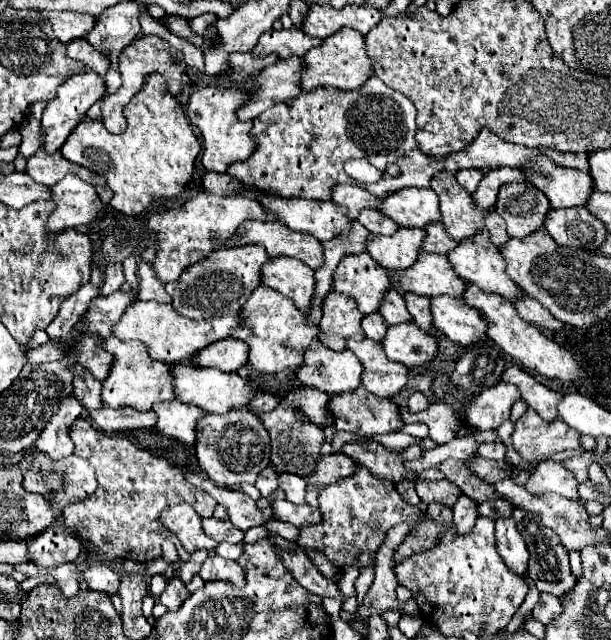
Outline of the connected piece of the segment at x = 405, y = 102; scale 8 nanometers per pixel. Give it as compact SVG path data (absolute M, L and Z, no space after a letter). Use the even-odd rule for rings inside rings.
M370 76L360 90L316 88L312 92L302 92L288 102L276 104L254 120L252 136L256 138L256 150L250 158L234 162L228 168L228 176L236 178L242 186L274 192L284 198L298 196L308 200L330 200L334 186L356 182L344 172L344 162L350 158L366 158L374 168L382 172L382 178L374 184L356 182L358 186L380 198L386 198L388 194L410 186L428 188L430 180L442 170L454 174L464 168L530 166L538 160L538 156L548 156L556 166L588 172L588 152L558 152L544 146L526 148L506 142L486 128L482 130L482 134L478 134L472 146L468 146L468 150L452 154L452 158L446 158L444 162L436 162L426 154L420 154L414 142L414 118L414 104L404 94L388 88L376 76ZM388 164L396 164L400 168L400 174L388 176Z

